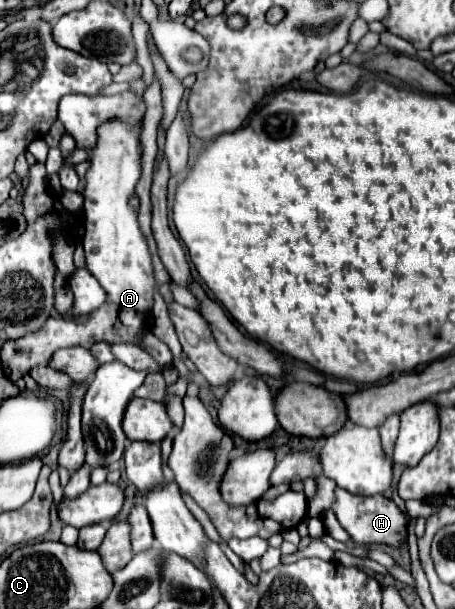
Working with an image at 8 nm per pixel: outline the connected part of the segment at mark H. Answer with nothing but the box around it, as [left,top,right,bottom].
[333,488,405,546]

